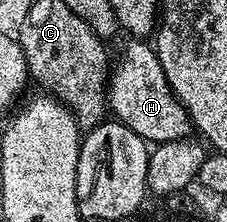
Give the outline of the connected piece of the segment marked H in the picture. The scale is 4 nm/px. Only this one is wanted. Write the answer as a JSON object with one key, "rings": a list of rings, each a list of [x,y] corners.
{"rings":[[[128,40],[120,59],[115,59],[108,80],[108,109],[115,121],[128,126],[149,144],[182,141],[194,130],[186,108],[174,96],[166,72],[162,72],[155,49],[144,40]]]}

